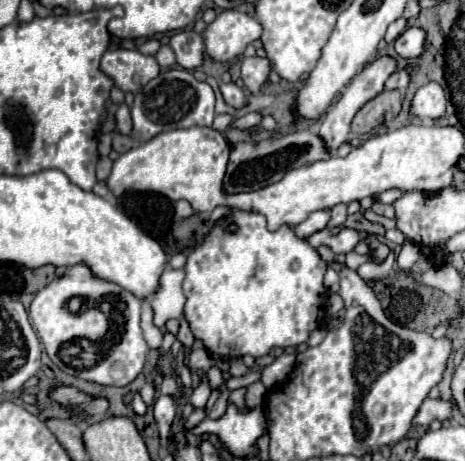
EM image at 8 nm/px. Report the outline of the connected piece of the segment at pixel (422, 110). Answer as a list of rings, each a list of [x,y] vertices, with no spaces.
[[[428,82],[426,86],[416,90],[408,112],[412,120],[436,120],[442,118],[444,114],[446,114],[446,94],[440,84]]]

